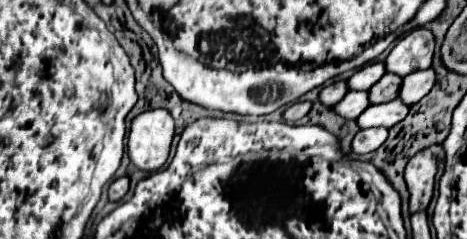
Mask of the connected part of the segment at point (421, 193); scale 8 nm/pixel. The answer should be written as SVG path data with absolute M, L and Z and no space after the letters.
M432 151L418 153L418 157L412 157L412 161L408 161L404 179L410 193L410 201L408 201L410 213L428 207L434 191L434 175L436 175L436 161L432 157Z

